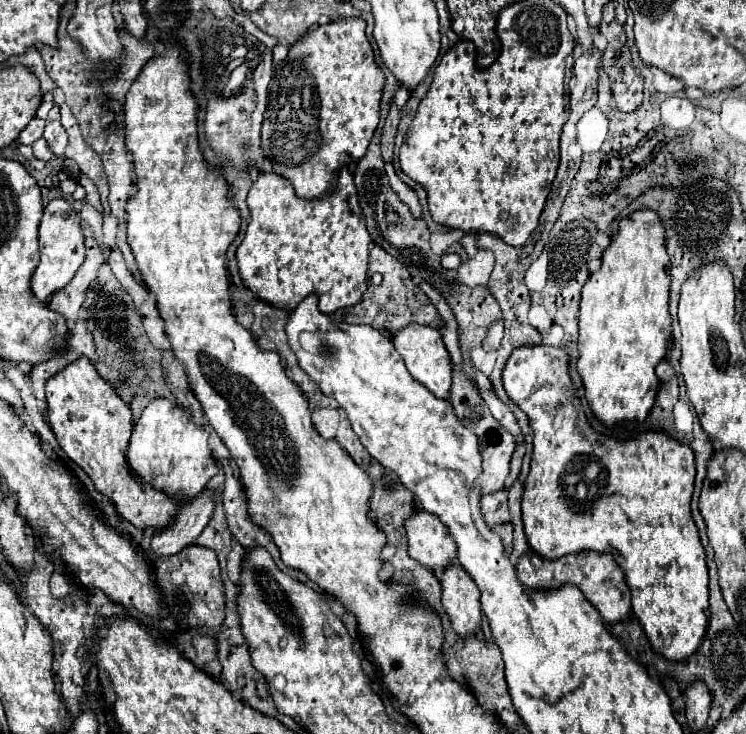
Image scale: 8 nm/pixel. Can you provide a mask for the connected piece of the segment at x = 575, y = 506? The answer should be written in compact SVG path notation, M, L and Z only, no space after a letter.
M540 344L540 346L526 346L526 348L520 348L520 350L514 350L512 356L508 358L506 366L504 366L502 380L504 380L504 388L506 388L508 398L518 408L522 408L524 414L528 416L530 430L534 434L534 452L532 452L532 462L530 462L530 474L526 478L524 494L522 494L522 522L524 522L524 532L526 532L528 546L538 556L542 556L544 560L560 560L560 558L564 558L568 554L580 554L580 552L586 552L586 550L598 550L598 552L610 554L624 572L626 584L628 584L631 592L632 610L634 610L636 618L640 620L652 650L656 654L660 654L664 660L670 660L670 662L682 662L684 660L686 662L698 650L698 646L702 644L702 636L704 636L706 626L708 626L708 606L710 606L708 604L710 596L708 596L706 552L704 552L704 546L700 542L698 528L696 528L696 524L692 520L692 514L690 514L690 498L692 498L694 476L696 476L692 450L686 444L680 444L680 442L672 440L664 432L646 432L646 434L640 434L640 436L636 436L632 440L624 440L624 442L616 440L616 438L598 436L590 428L582 406L578 408L580 400L578 400L576 390L574 390L574 386L570 382L570 376L568 376L568 356L560 348L550 348L550 346Z

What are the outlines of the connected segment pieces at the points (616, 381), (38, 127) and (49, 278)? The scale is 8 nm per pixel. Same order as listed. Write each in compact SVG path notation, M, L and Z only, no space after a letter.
M638 210L626 218L620 220L620 230L616 234L616 238L612 240L612 244L604 250L602 254L602 268L598 272L594 272L588 282L584 284L582 288L582 298L580 298L580 316L578 316L578 328L580 328L580 336L578 336L578 352L580 352L580 358L576 362L576 368L578 368L578 374L580 374L580 380L584 384L584 392L586 392L586 400L590 404L590 410L592 414L600 420L600 424L604 426L620 426L620 424L628 424L628 422L644 422L654 406L654 400L656 400L656 392L660 388L660 382L654 374L654 368L660 360L664 360L666 356L666 350L668 350L668 342L670 342L670 324L672 324L672 318L670 318L670 312L668 312L668 288L670 288L670 260L668 260L668 254L666 254L666 244L664 244L664 228L662 228L662 222L658 220L658 214L650 212L650 210Z
M32 118L30 124L20 132L18 142L20 142L20 144L32 144L32 142L38 140L42 134L44 134L44 120Z
M56 198L44 208L44 216L38 228L40 234L40 264L32 274L30 290L44 304L50 294L64 288L80 268L84 260L84 236L80 232L80 224L76 220L76 210L66 198Z

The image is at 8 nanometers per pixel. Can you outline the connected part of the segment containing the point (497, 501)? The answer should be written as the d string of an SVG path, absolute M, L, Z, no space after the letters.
M506 490L494 492L490 496L482 496L480 512L482 512L488 528L494 528L500 522L508 522L510 516L508 516L508 494L506 494Z

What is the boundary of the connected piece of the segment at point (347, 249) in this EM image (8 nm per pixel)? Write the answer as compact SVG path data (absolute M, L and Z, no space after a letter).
M346 166L340 170L338 186L334 186L332 192L312 200L298 198L288 178L274 172L260 174L258 180L252 184L246 202L250 208L250 224L242 244L236 250L236 258L240 276L248 290L252 290L258 298L286 310L296 308L300 300L316 292L320 298L320 310L324 314L332 314L338 308L352 306L362 298L366 290L366 268L372 240L360 218L356 186Z

